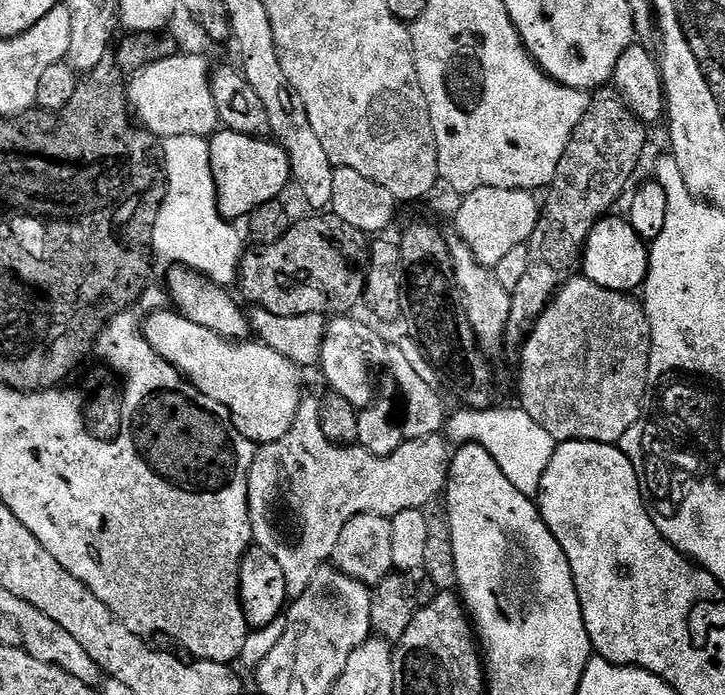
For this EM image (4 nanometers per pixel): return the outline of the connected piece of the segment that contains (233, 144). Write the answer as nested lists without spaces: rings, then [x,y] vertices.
[[[224,128],[209,139],[209,144],[216,201],[219,202],[219,212],[225,220],[236,222],[239,221],[238,218],[245,219],[258,206],[279,199],[284,188],[289,187],[289,158],[279,143],[266,138],[238,134]]]

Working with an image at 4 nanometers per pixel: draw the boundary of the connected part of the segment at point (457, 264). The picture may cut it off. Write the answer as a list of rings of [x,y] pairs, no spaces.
[[[448,236],[448,249],[454,266],[454,288],[458,293],[459,307],[468,319],[470,330],[476,335],[476,343],[480,345],[481,352],[489,358],[495,358],[506,345],[512,293],[502,286],[502,282],[498,282],[493,269],[482,266],[482,262],[474,258],[474,250],[470,250],[470,246],[466,246],[466,242],[459,236]]]

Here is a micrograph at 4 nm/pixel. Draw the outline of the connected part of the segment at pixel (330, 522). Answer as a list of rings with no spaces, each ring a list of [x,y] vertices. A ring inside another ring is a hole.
[[[313,398],[301,399],[294,426],[278,442],[261,444],[248,475],[248,505],[255,547],[274,554],[282,574],[286,578],[289,597],[306,594],[306,586],[314,578],[319,568],[331,561],[338,546],[338,534],[342,526],[358,514],[378,514],[389,518],[402,510],[421,510],[437,499],[440,491],[445,491],[450,467],[450,444],[443,435],[435,435],[417,440],[407,440],[392,456],[375,456],[359,446],[341,446],[330,442],[322,434],[320,421],[320,401]]]

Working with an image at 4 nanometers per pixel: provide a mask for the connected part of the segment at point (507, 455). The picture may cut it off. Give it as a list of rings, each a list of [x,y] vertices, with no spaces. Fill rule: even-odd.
[[[489,406],[485,409],[465,409],[452,413],[446,420],[446,436],[457,445],[481,444],[490,450],[490,458],[502,466],[502,474],[510,478],[511,484],[522,494],[539,497],[542,486],[542,474],[546,474],[546,466],[550,466],[550,458],[554,458],[554,450],[558,443],[534,418],[526,414],[523,408],[496,408]],[[456,440],[456,441],[455,441]]]

